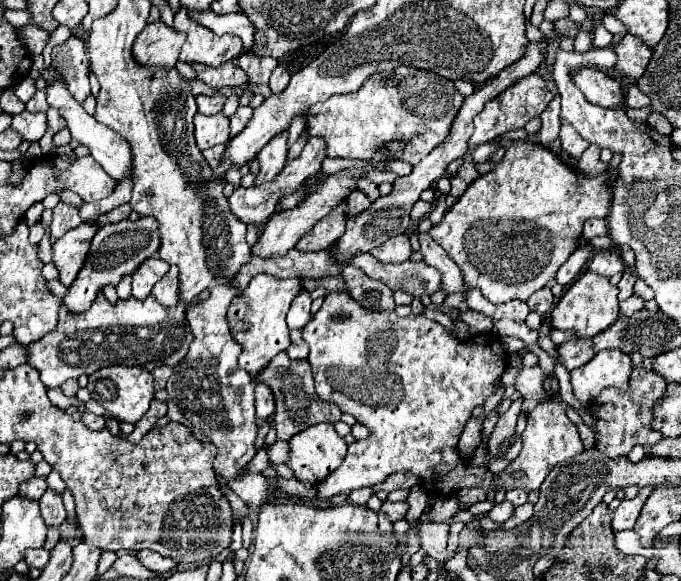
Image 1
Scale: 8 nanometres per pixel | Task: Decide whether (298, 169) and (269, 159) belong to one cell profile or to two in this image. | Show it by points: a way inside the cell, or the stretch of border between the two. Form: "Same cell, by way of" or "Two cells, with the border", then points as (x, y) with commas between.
Two cells, with the border (255, 186), (263, 185), (268, 181), (272, 181), (273, 178), (276, 178), (278, 176), (278, 173), (280, 173), (280, 171), (286, 166), (287, 162)

